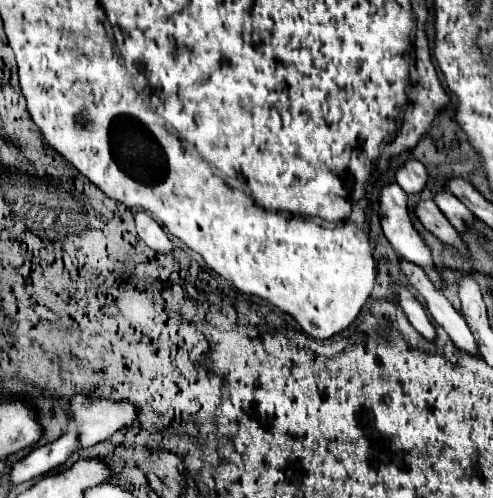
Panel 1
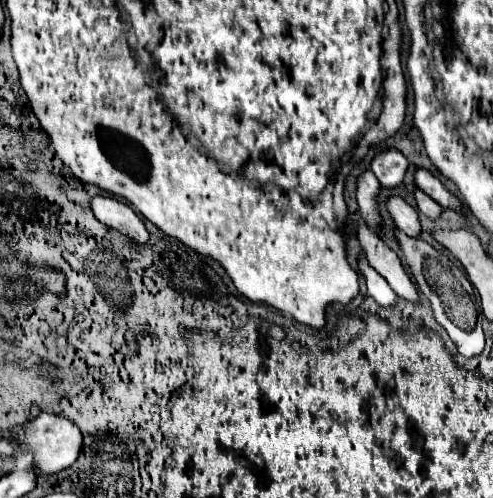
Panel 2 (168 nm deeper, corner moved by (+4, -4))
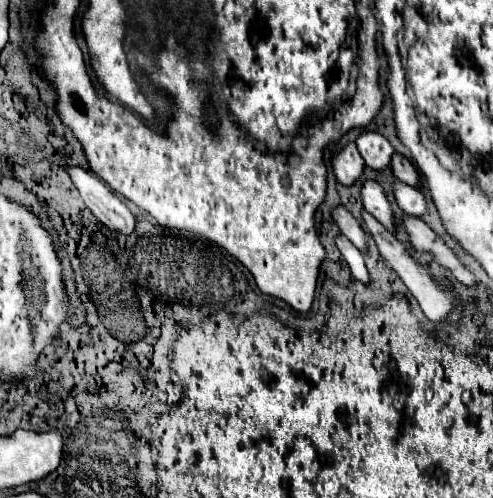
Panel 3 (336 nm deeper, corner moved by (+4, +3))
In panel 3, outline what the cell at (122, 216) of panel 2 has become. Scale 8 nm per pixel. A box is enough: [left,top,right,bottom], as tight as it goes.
[66,166,136,234]

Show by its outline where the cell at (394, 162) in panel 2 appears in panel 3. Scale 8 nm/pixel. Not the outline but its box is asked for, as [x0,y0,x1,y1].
[356,132,394,170]

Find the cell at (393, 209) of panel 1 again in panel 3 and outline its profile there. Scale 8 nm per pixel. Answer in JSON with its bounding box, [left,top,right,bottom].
[332,142,364,184]

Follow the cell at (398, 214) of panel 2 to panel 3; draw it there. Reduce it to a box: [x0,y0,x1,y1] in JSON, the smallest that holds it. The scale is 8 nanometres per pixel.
[360,180,394,232]

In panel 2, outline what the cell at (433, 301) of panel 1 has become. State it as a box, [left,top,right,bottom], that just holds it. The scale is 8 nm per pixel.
[358,225,420,305]

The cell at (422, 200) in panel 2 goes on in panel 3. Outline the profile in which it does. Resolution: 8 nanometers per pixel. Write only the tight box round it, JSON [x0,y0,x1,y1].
[392,182,426,218]

